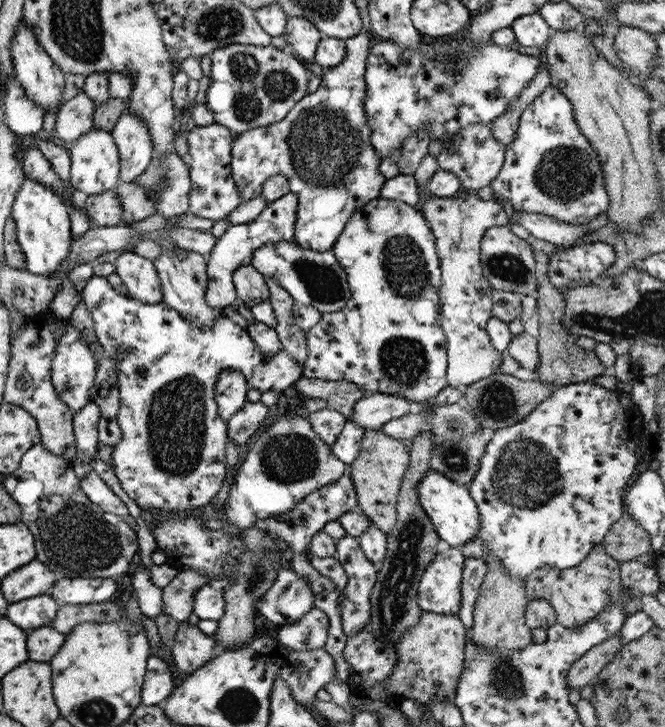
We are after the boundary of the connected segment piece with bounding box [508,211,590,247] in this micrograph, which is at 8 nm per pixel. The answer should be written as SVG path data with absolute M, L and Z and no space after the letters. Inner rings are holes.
M516 211L508 224L522 224L529 234L557 246L576 246L578 239L590 233L588 224L568 224L544 214Z

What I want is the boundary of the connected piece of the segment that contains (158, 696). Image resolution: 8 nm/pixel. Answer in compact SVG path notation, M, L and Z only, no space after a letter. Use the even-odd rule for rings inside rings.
M150 654L141 690L141 703L162 704L174 690L174 674L170 666L157 655Z

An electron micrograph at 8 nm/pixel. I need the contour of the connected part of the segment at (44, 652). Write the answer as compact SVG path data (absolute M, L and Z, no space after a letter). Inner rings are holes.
M48 626L29 631L27 635L27 651L30 661L50 662L54 654L64 644L64 634Z

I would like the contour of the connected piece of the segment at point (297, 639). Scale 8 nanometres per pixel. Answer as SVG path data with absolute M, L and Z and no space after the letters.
M312 606L298 624L278 629L278 639L296 651L318 649L324 647L327 641L327 623L326 613Z

